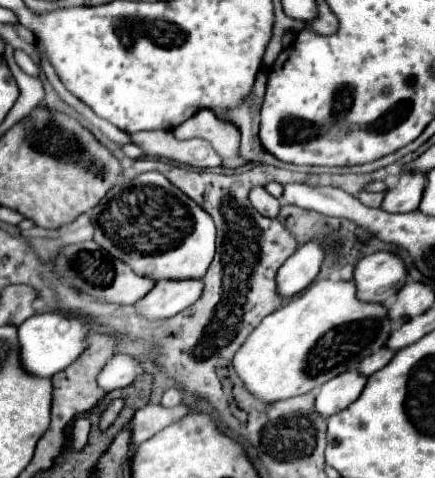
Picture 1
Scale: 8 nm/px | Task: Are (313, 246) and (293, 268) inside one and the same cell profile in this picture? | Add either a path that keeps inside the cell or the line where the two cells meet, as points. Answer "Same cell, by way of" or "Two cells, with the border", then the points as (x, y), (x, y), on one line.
Same cell, by way of (304, 257)

